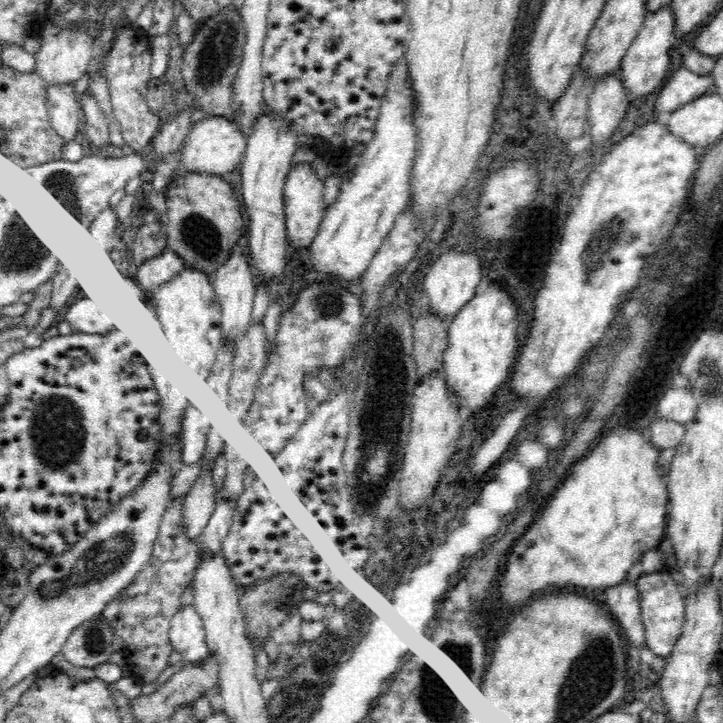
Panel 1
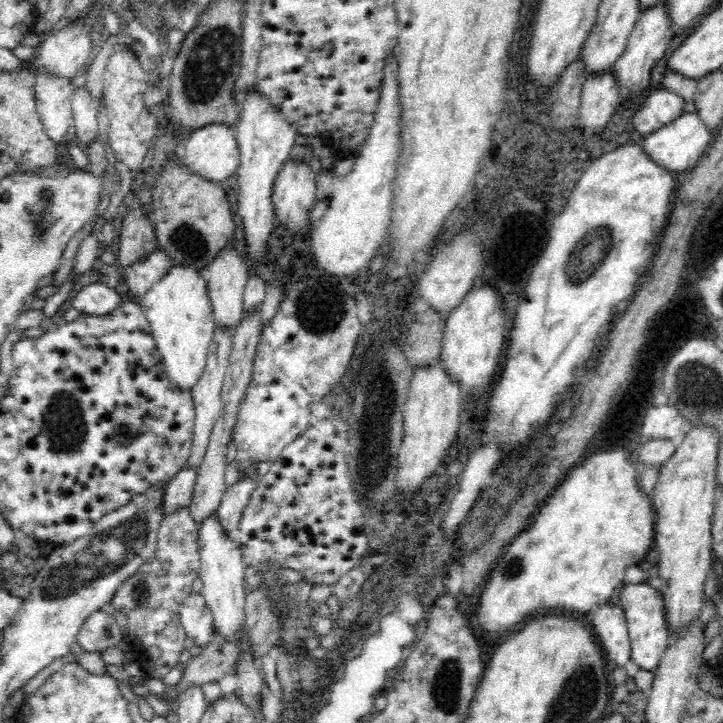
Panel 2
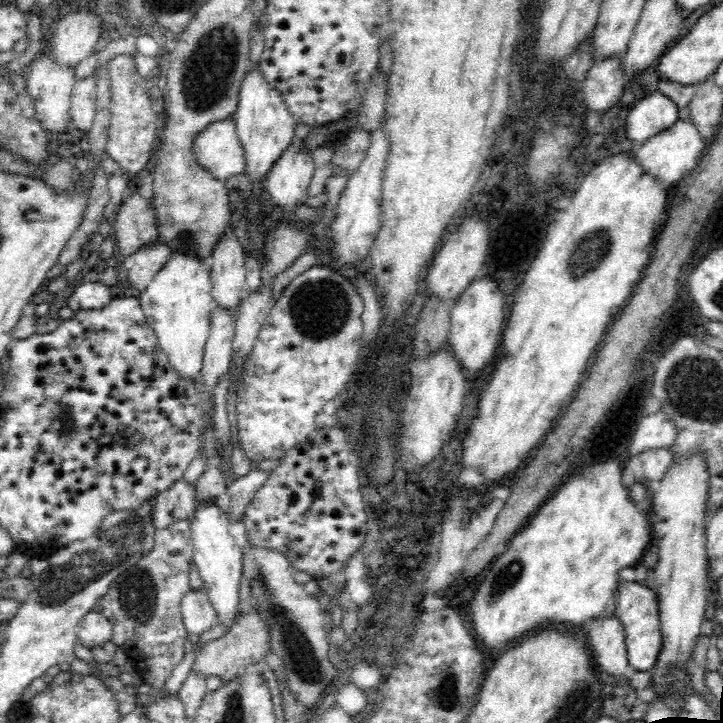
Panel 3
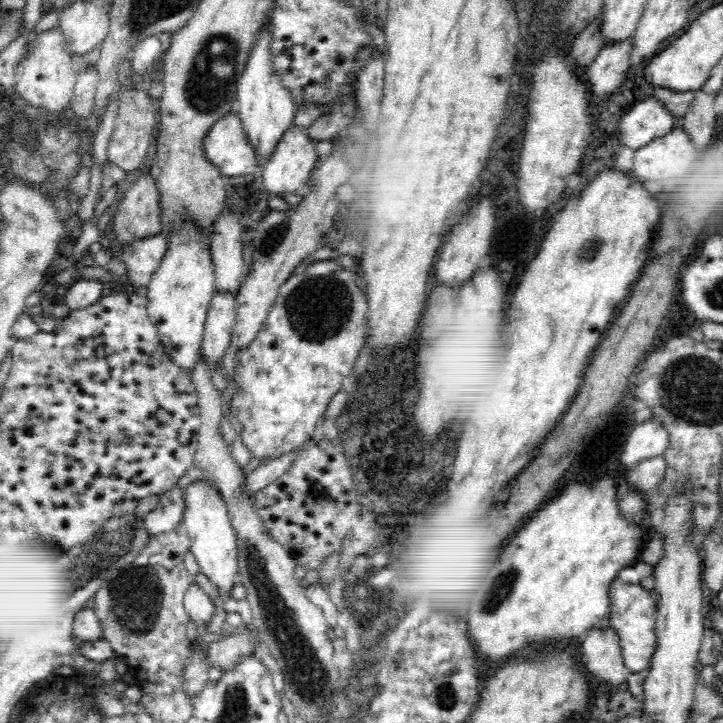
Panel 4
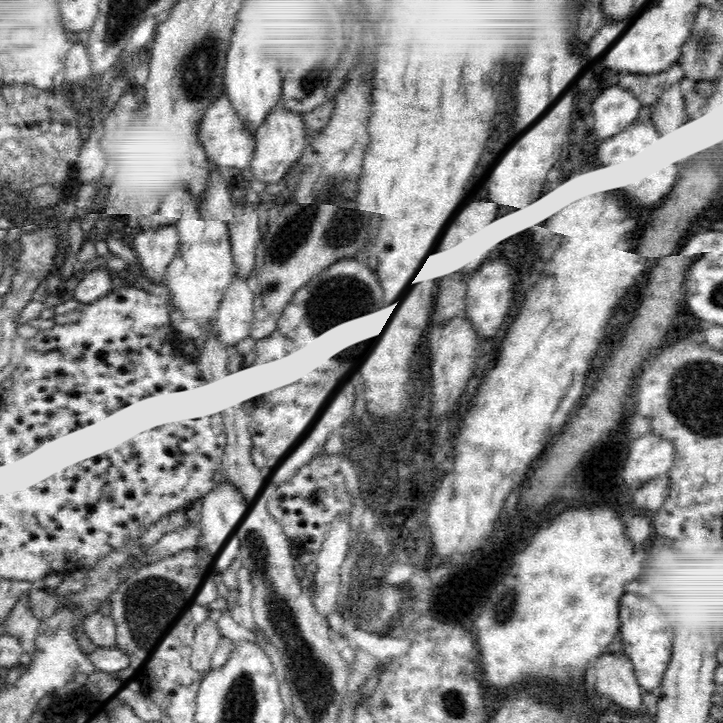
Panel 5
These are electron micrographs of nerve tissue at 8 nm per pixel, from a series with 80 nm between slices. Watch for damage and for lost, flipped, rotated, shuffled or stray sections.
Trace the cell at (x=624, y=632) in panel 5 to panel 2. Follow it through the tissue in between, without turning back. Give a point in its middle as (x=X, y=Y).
(x=643, y=606)

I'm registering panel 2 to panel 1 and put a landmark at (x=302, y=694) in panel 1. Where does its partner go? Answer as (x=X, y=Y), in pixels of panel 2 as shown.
(x=309, y=687)

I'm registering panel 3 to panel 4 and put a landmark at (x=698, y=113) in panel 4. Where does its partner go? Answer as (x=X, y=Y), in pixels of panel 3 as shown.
(x=698, y=113)

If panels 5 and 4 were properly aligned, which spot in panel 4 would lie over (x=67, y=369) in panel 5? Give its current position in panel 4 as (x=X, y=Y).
(x=57, y=377)

